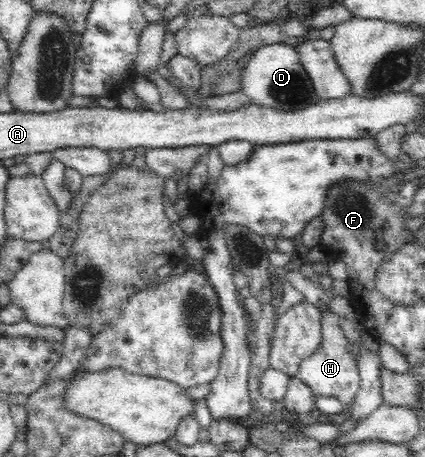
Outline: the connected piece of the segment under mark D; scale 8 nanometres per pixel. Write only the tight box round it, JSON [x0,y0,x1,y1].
[241,42,320,111]

